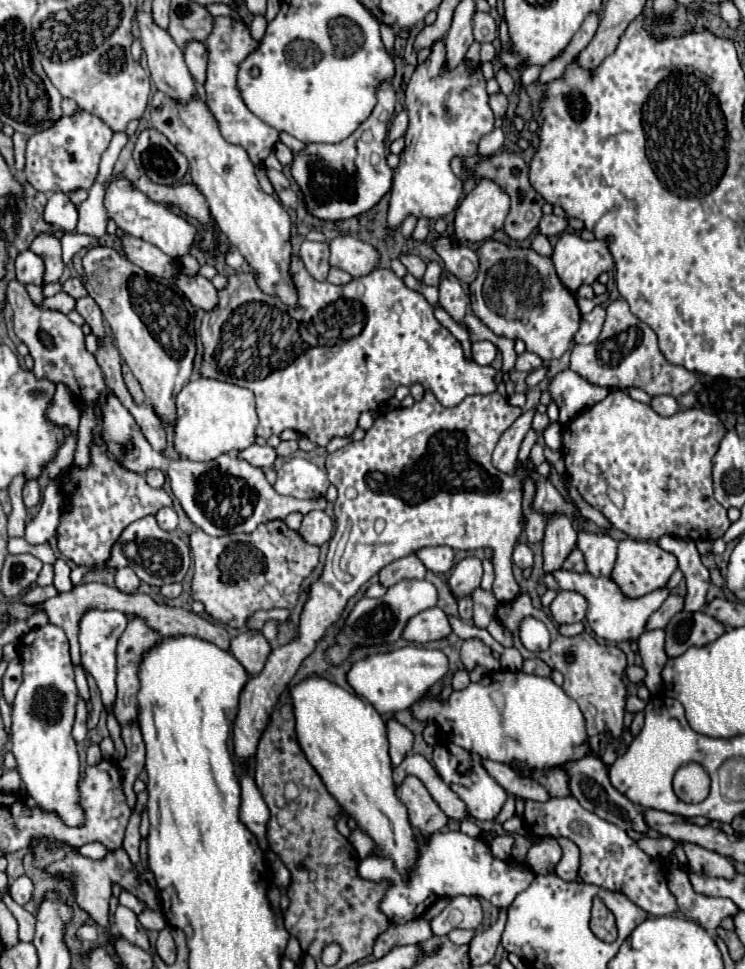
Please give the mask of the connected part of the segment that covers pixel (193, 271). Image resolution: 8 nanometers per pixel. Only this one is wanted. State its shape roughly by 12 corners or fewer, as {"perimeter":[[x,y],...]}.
{"perimeter":[[194,256],[178,260],[180,272],[196,276],[200,264]]}

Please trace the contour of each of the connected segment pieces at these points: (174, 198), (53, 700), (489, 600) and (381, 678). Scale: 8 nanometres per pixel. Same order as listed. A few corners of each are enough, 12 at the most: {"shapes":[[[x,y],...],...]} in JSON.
{"shapes":[[[140,176],[134,186],[160,204],[174,204],[202,224],[212,220],[194,184],[160,186]],[[64,630],[22,638],[12,754],[28,796],[82,826]],[[486,590],[472,592],[474,626],[486,628],[498,600]],[[406,646],[356,662],[348,682],[380,714],[414,706],[448,672]]]}

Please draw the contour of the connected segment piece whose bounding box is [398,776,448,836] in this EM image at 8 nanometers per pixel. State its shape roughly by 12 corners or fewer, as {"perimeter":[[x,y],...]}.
{"perimeter":[[416,776],[398,796],[410,824],[424,836],[446,826],[448,816]]}

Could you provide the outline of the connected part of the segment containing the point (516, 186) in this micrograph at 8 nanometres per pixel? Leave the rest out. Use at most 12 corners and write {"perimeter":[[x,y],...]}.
{"perimeter":[[512,152],[480,158],[474,172],[454,158],[454,172],[494,180],[512,200],[504,232],[526,240],[544,198],[530,186],[528,164]]}

